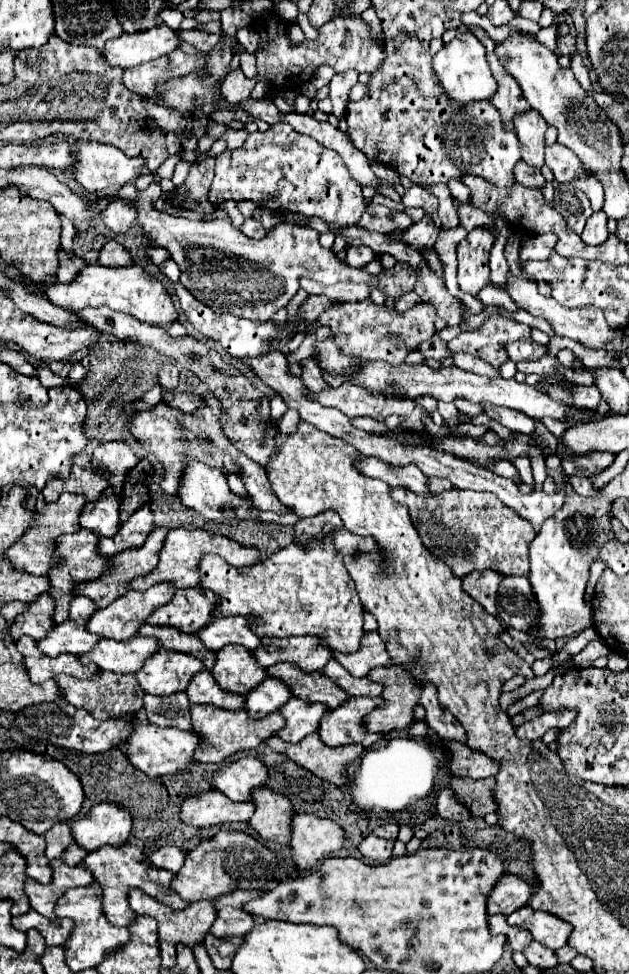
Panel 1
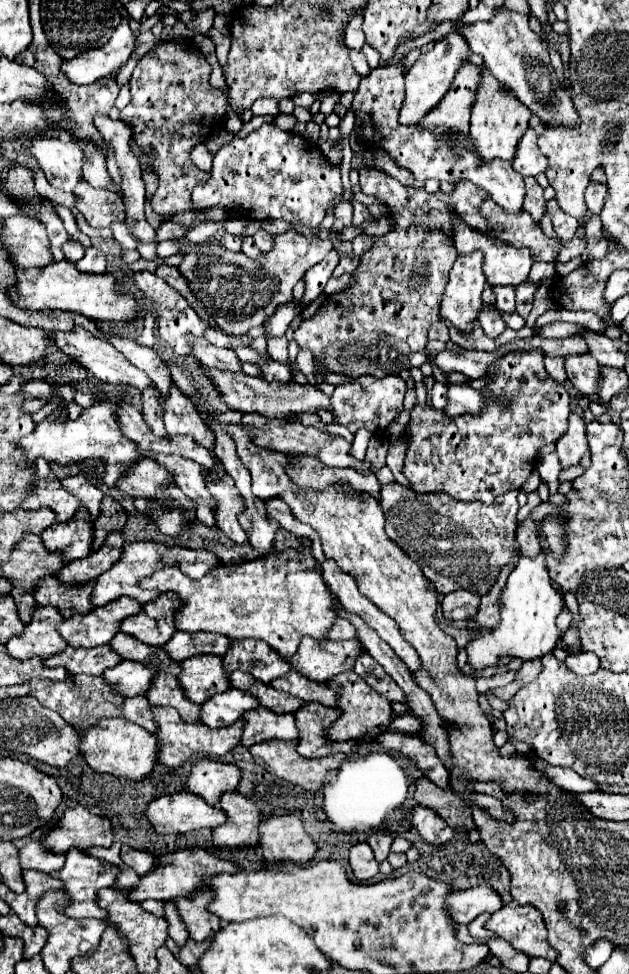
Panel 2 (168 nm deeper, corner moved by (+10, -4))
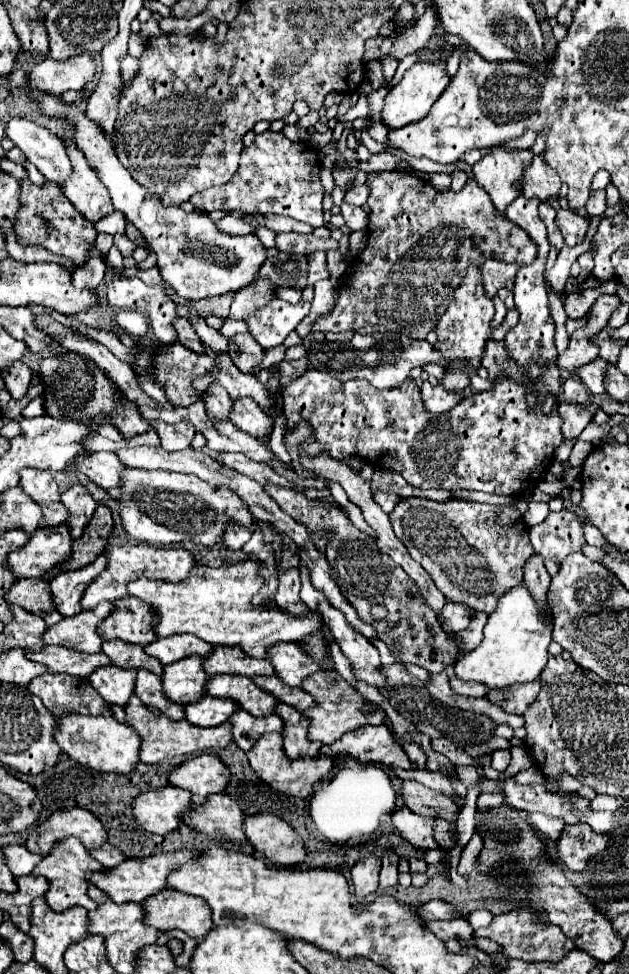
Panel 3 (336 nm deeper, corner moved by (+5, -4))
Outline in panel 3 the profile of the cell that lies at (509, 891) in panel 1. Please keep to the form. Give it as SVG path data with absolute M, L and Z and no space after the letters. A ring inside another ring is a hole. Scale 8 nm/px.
M429 900L423 906L419 906L417 916L421 920L451 920L451 918L461 918L459 910L455 910L455 904L447 904L443 900Z

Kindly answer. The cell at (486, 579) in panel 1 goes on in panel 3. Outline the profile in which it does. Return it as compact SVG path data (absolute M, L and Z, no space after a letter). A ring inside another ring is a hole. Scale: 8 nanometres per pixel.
M447 602L439 612L439 620L443 624L445 634L457 634L469 624L469 608L465 604Z

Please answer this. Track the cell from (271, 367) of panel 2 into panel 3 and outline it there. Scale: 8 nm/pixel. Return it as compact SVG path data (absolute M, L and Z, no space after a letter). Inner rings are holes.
M249 332L235 334L233 338L229 338L229 348L231 348L229 356L241 372L249 372L255 364L263 360L263 350Z

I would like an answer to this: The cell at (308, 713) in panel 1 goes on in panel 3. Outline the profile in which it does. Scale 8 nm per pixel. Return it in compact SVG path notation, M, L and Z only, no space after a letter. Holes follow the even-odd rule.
M241 710L233 712L233 716L229 716L227 722L233 728L233 740L235 740L235 744L243 752L249 752L249 748L253 748L253 744L265 732L281 732L283 730L283 722L281 722L279 716L255 718L255 716L249 716L249 712L241 712Z

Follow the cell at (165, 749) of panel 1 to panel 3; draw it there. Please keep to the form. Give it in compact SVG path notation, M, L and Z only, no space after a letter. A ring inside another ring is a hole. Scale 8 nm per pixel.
M77 714L61 716L57 720L57 728L53 734L63 754L99 772L127 774L139 762L139 746L141 746L139 734L131 726L117 724L113 716L99 716L99 718L97 716L77 716Z

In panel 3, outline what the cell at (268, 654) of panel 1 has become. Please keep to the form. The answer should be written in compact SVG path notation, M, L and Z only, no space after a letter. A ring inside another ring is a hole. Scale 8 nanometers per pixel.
M213 648L213 652L205 658L205 672L209 676L215 674L239 674L239 676L271 676L273 666L267 660L257 660L241 652L241 648Z

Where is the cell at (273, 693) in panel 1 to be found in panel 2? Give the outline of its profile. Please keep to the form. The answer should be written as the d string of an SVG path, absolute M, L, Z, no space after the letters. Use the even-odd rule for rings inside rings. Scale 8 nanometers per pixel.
M232 688L204 702L200 720L202 724L210 728L224 728L224 726L232 726L236 720L242 718L244 712L258 708L258 706L260 706L260 700L256 700L256 696L248 696L248 692L240 692Z

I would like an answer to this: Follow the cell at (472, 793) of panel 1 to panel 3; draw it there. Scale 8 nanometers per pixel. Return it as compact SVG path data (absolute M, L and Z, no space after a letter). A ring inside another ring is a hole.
M403 782L401 796L405 800L405 806L419 816L431 816L431 818L441 816L445 820L453 820L459 816L457 812L459 808L451 798L431 788L425 788L419 782Z

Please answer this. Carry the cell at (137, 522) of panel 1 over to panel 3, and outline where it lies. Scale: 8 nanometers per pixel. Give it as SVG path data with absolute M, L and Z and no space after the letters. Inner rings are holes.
M101 554L93 564L73 572L61 572L49 582L53 604L57 606L57 612L61 612L61 616L67 618L81 612L81 604L79 604L81 596L85 588L93 582L93 578L105 570L105 564L107 564L107 558Z

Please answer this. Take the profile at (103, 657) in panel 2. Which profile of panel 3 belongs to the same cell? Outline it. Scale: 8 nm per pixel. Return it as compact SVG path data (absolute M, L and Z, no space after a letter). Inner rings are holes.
M45 646L39 652L29 652L29 660L45 664L47 672L51 674L71 674L87 678L93 670L101 666L109 666L111 660L103 654L85 654L77 650L69 650L65 646Z

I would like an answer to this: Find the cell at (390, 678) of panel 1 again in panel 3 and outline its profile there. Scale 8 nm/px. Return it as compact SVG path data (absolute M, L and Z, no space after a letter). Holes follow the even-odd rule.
M315 672L313 676L309 676L309 680L301 682L301 690L305 690L307 694L313 696L315 704L313 708L307 708L303 712L305 718L309 718L309 740L311 742L321 742L321 744L333 744L335 740L339 740L343 734L361 728L363 724L383 724L385 712L377 708L377 712L373 714L363 714L361 710L367 706L373 706L371 702L367 702L357 690L353 690L337 672Z

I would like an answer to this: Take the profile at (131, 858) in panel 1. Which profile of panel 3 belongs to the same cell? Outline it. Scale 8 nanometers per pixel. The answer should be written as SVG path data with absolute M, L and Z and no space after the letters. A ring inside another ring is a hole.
M65 838L61 842L57 842L53 846L53 852L49 852L41 864L37 864L37 868L33 868L33 874L37 876L45 876L49 880L49 892L45 892L45 900L51 906L51 910L55 912L63 912L69 910L73 906L83 906L85 910L95 910L97 904L87 896L87 878L85 874L89 870L105 870L97 860L91 858L91 854L85 850L85 846L81 844L81 840L77 838Z

